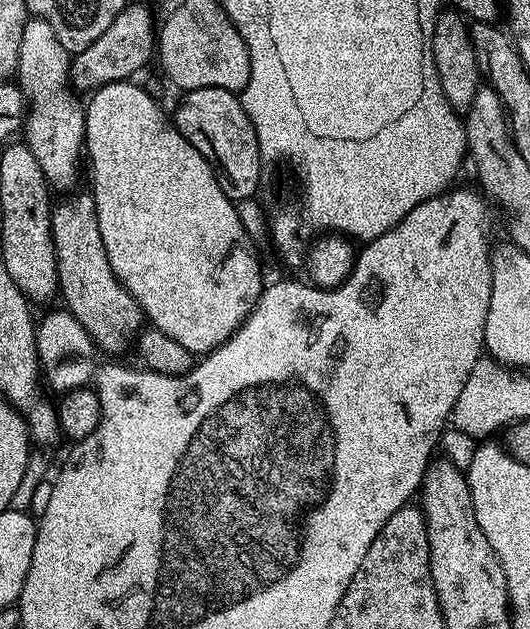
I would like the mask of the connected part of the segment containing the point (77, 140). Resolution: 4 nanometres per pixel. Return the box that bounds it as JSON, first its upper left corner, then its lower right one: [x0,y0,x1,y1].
[17,17,85,188]

